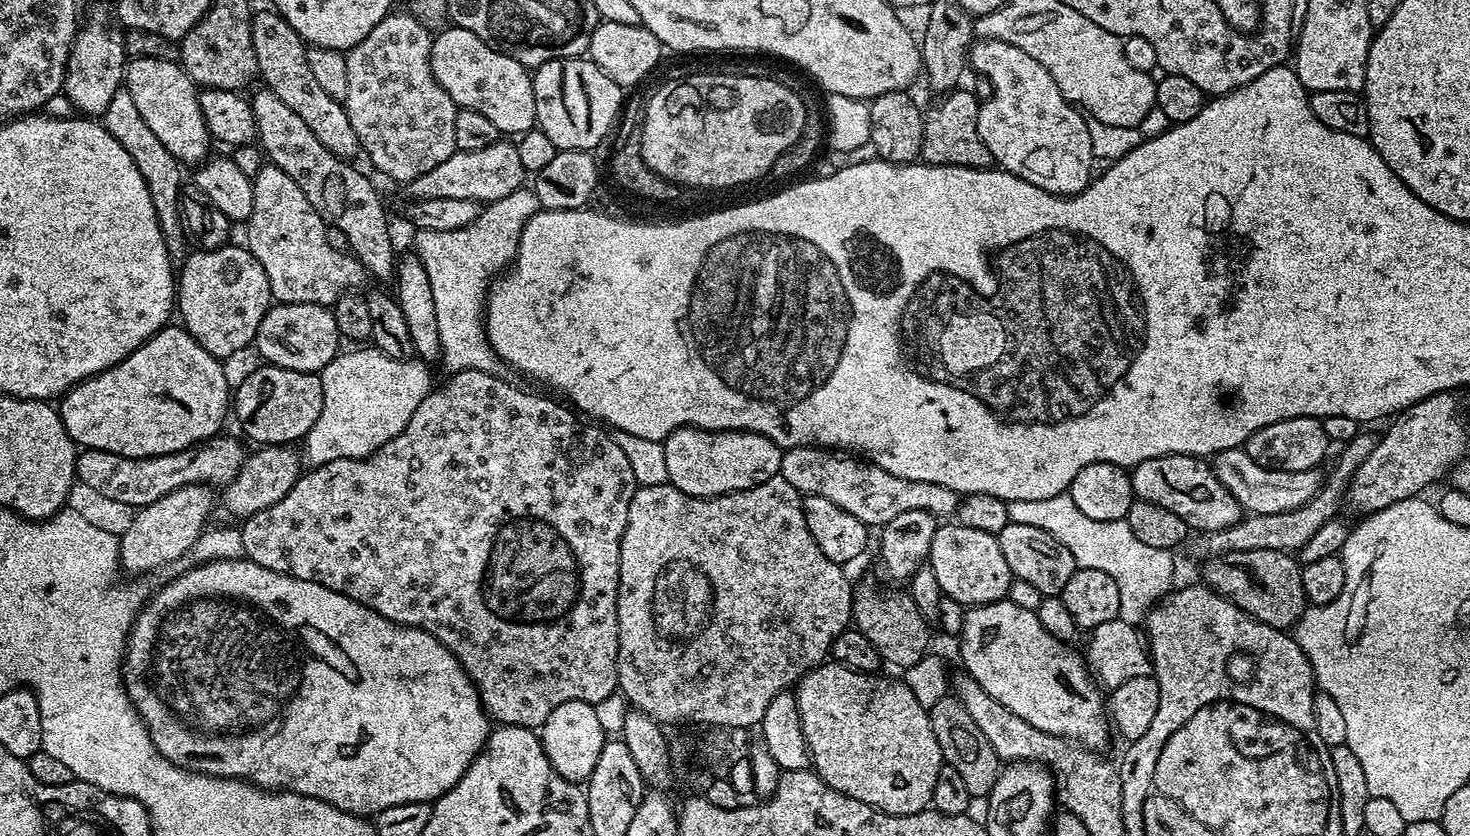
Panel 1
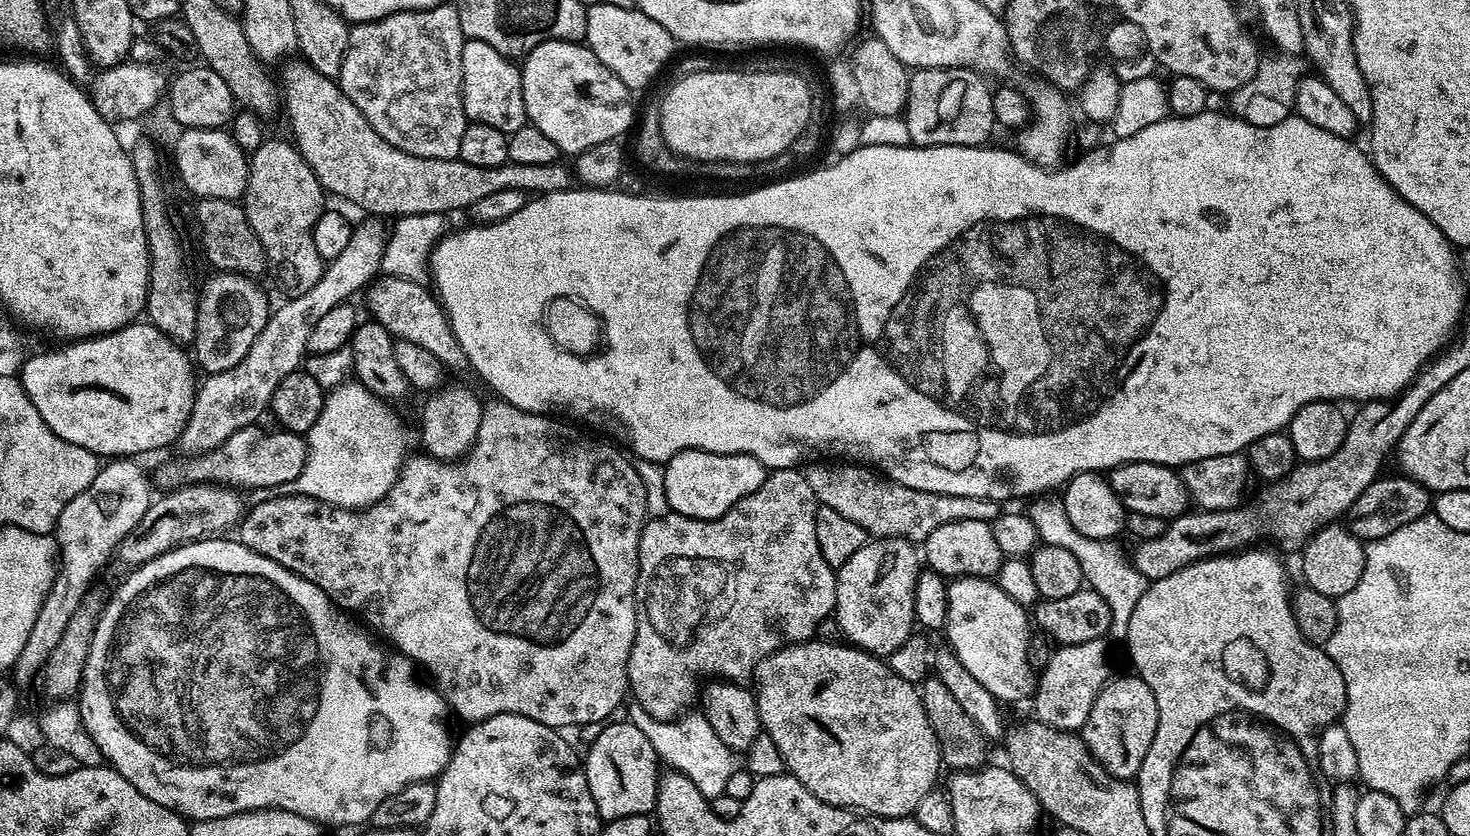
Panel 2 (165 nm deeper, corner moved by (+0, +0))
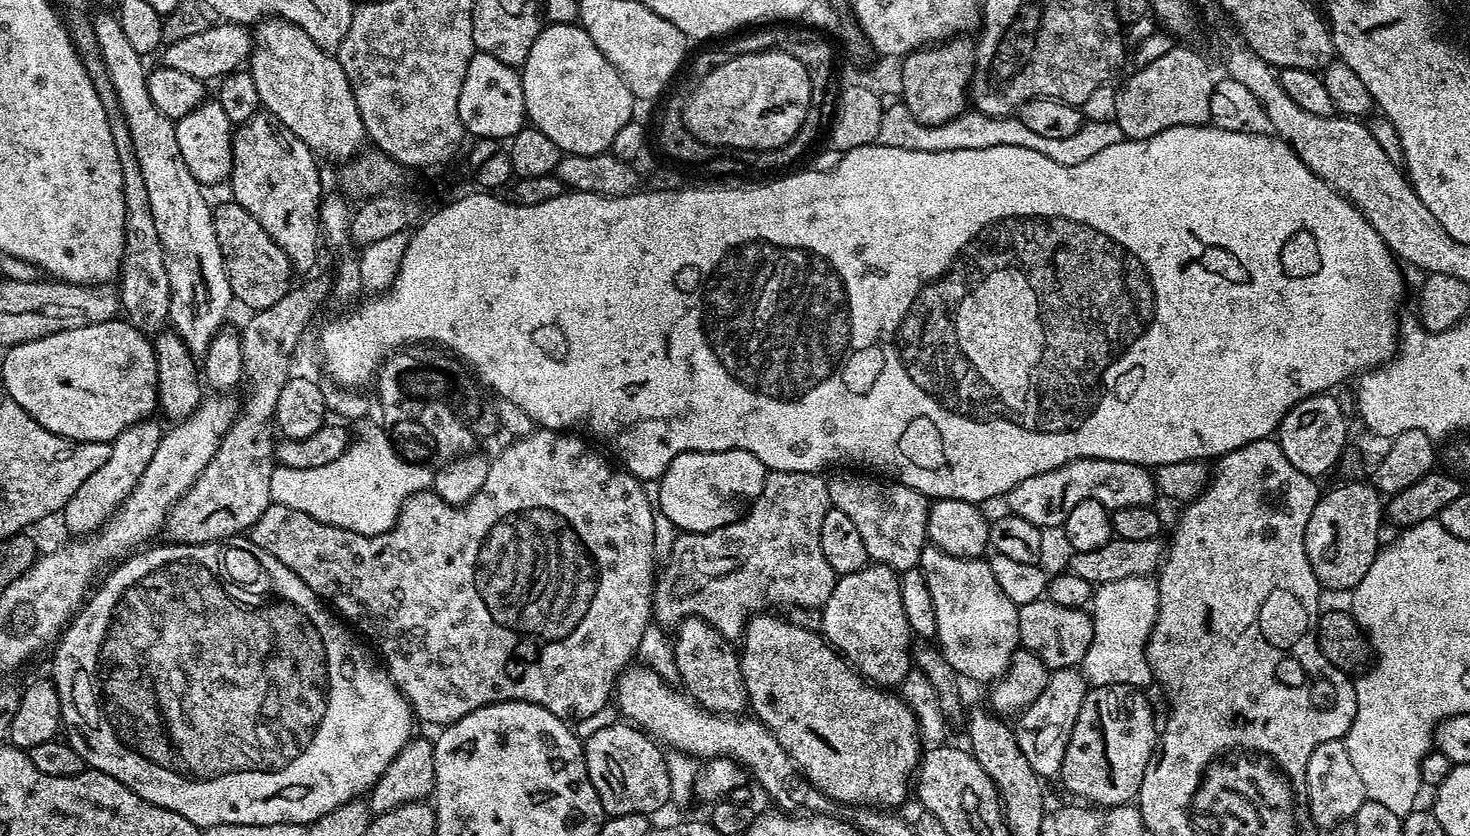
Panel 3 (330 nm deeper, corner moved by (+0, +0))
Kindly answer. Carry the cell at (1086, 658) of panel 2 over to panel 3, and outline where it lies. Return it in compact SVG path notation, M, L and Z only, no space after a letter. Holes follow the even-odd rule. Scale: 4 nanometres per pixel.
M1058 668L1049 675L1046 682L1046 690L1042 690L1042 694L1038 694L1038 698L1029 708L1025 708L1019 713L1018 721L1020 725L1015 725L1014 731L1016 741L1022 754L1026 756L1026 762L1030 762L1030 766L1036 771L1037 776L1041 778L1059 777L1060 767L1064 761L1066 754L1066 746L1070 742L1070 734L1074 730L1074 722L1078 722L1078 710L1082 710L1082 702L1084 696L1088 692L1089 685L1084 680L1083 671L1076 668Z

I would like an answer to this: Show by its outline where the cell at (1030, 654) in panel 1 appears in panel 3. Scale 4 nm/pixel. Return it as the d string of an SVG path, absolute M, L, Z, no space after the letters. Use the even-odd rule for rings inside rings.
M925 546L918 567L926 578L930 598L934 598L938 618L935 639L946 662L954 666L956 675L961 678L969 676L972 680L987 682L999 680L1020 644L1020 609L1006 598L1006 594L1002 594L988 560L958 558L954 554L946 554L941 548Z

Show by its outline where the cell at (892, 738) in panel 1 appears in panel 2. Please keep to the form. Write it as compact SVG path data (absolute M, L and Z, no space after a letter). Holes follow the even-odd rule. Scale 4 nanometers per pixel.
M813 638L802 644L785 644L777 652L771 652L765 660L758 662L754 673L755 680L754 695L763 735L769 736L774 746L778 746L778 754L782 754L785 769L794 778L798 778L798 782L802 782L802 786L806 786L810 794L814 794L822 802L835 808L847 808L869 816L911 817L918 802L922 802L922 798L926 798L926 794L930 794L930 790L937 787L939 780L936 779L940 776L940 768L942 769L940 747L938 738L930 726L930 718L926 718L920 688L906 678L898 678L898 674L894 674L894 670L889 668L881 657L873 656L872 653L848 642L829 642L824 638Z

